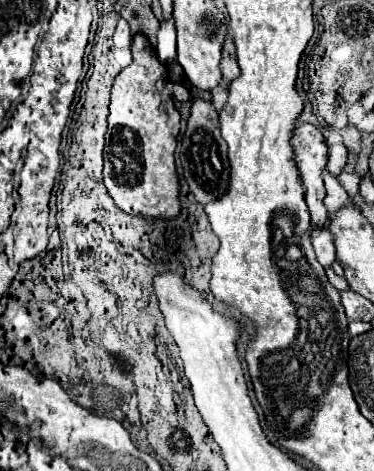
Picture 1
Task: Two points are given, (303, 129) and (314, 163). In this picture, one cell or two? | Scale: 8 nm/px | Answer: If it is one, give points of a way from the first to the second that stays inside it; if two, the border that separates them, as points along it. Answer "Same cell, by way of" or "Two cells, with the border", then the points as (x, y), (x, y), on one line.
Same cell, by way of (311, 161)

